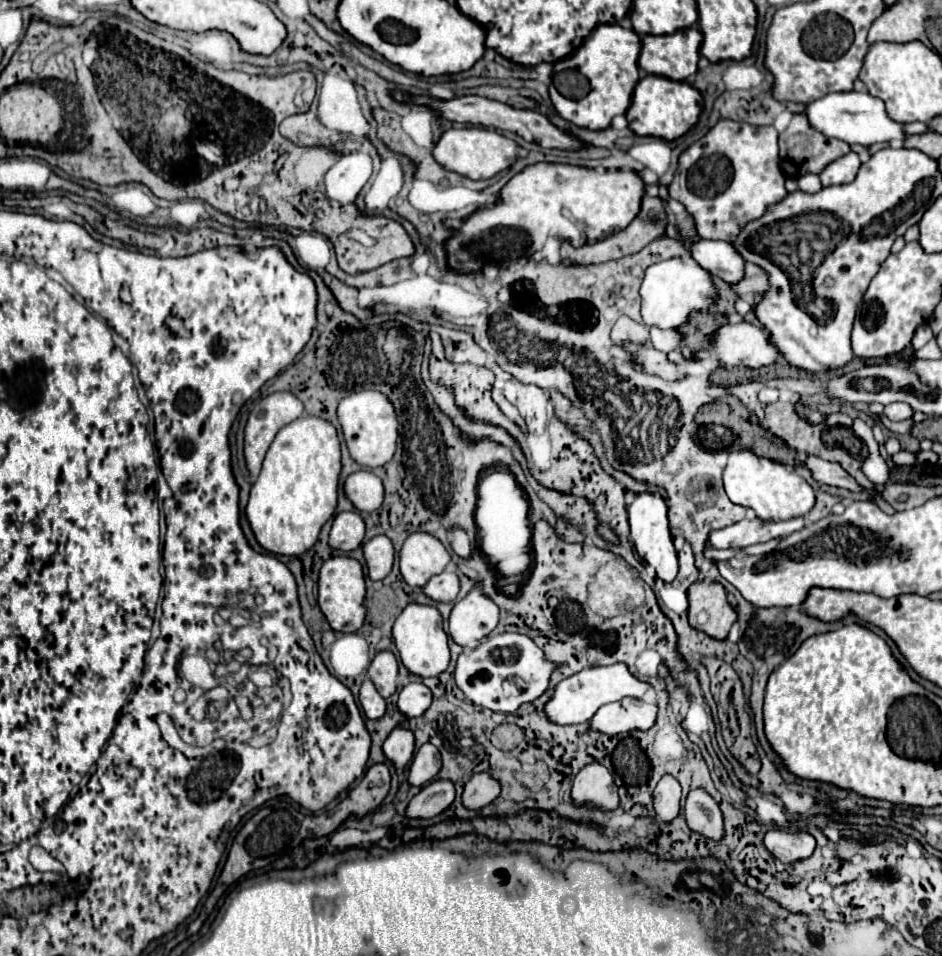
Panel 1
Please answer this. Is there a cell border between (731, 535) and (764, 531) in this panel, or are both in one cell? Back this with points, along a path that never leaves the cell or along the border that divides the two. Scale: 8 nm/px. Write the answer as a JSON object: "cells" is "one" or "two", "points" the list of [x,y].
{"cells":"one","points":[[747,529]]}

